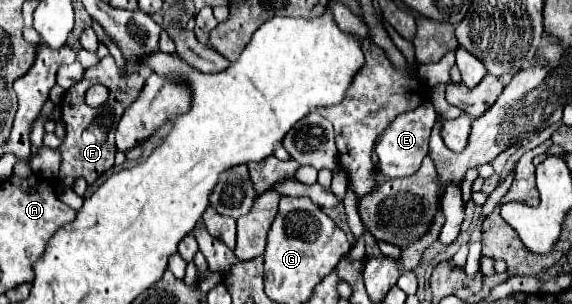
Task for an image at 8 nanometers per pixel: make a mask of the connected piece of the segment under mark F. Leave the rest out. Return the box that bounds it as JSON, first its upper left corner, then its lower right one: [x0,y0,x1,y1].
[59,55,145,187]

